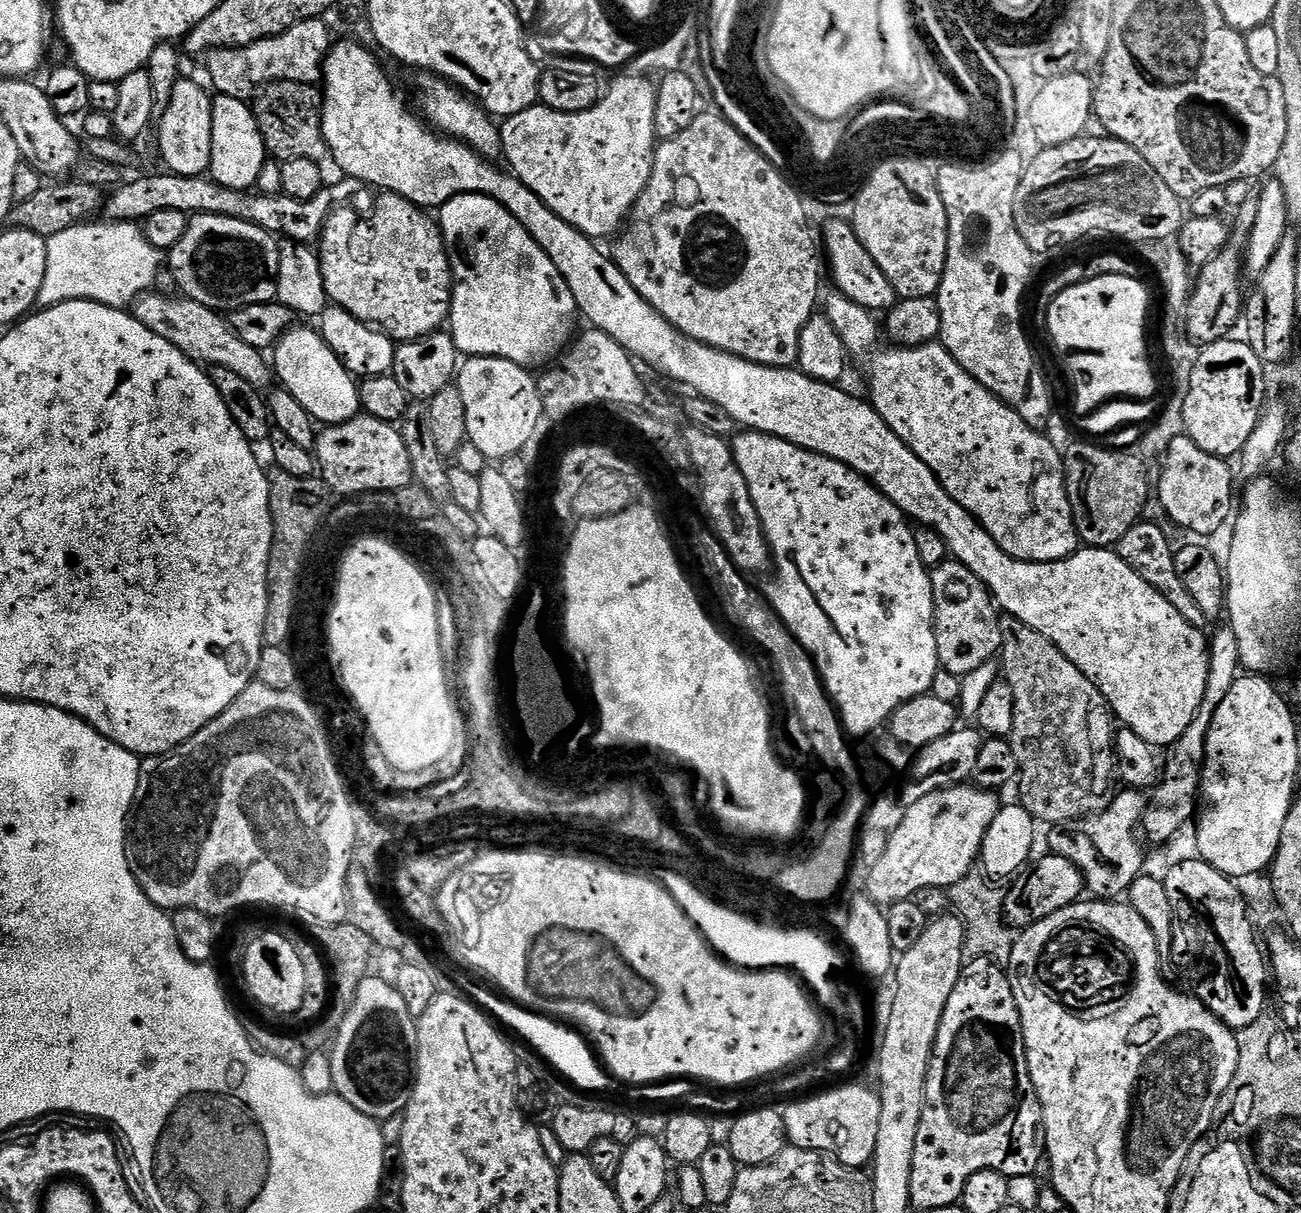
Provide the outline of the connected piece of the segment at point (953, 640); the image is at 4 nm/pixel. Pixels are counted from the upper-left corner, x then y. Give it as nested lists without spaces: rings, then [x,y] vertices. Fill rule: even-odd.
[[[946,559],[931,569],[932,625],[936,635],[938,658],[943,671],[963,677],[978,666],[989,663],[999,653],[1002,634],[997,605],[988,587],[957,560]]]

